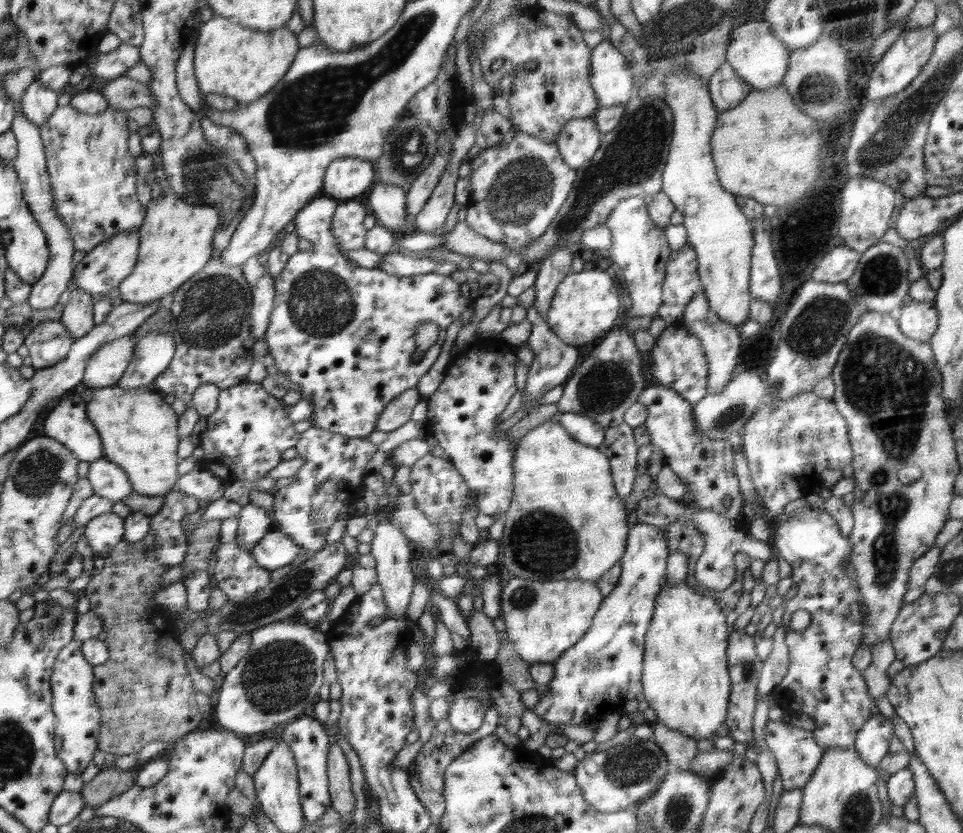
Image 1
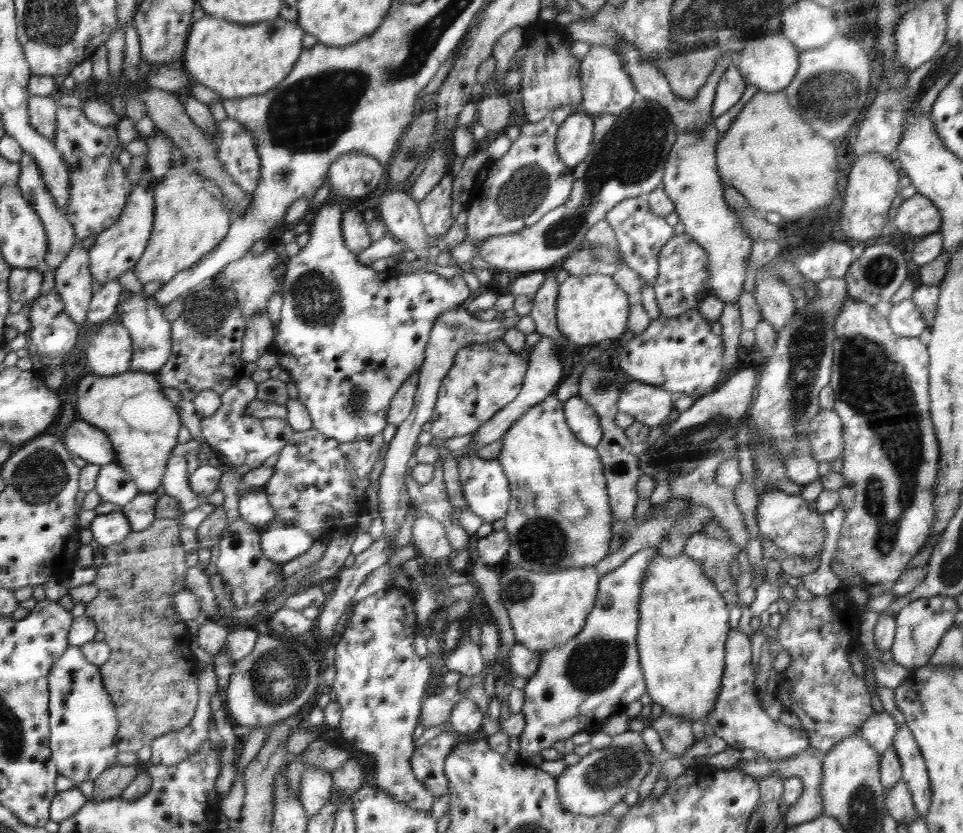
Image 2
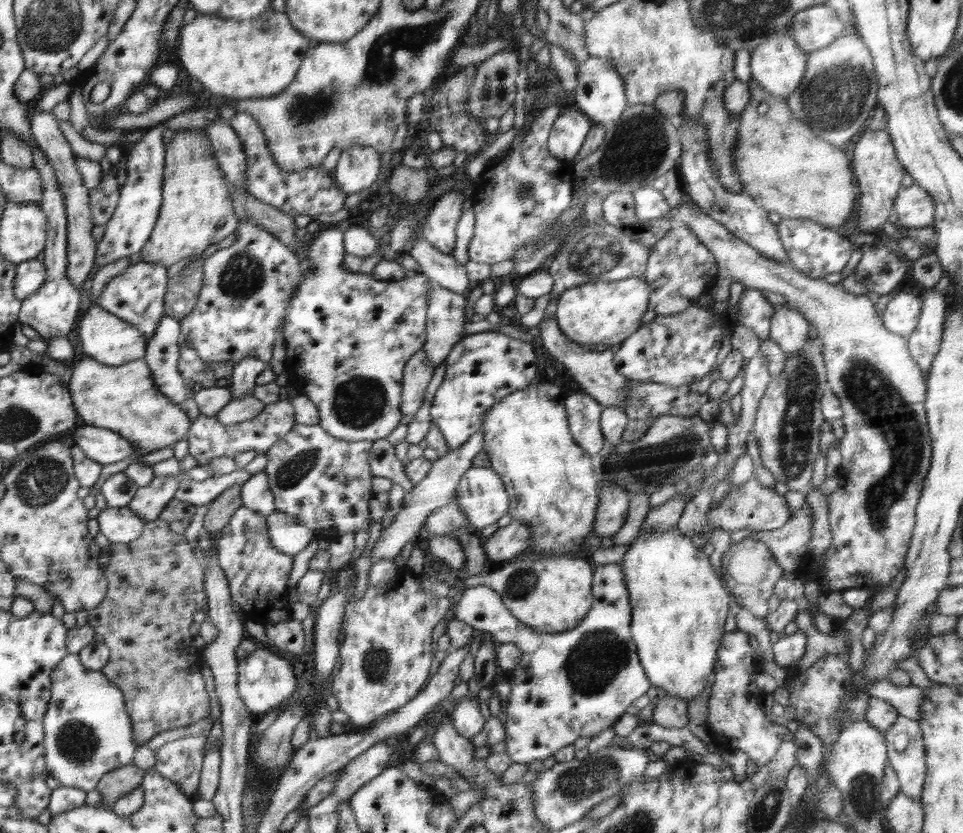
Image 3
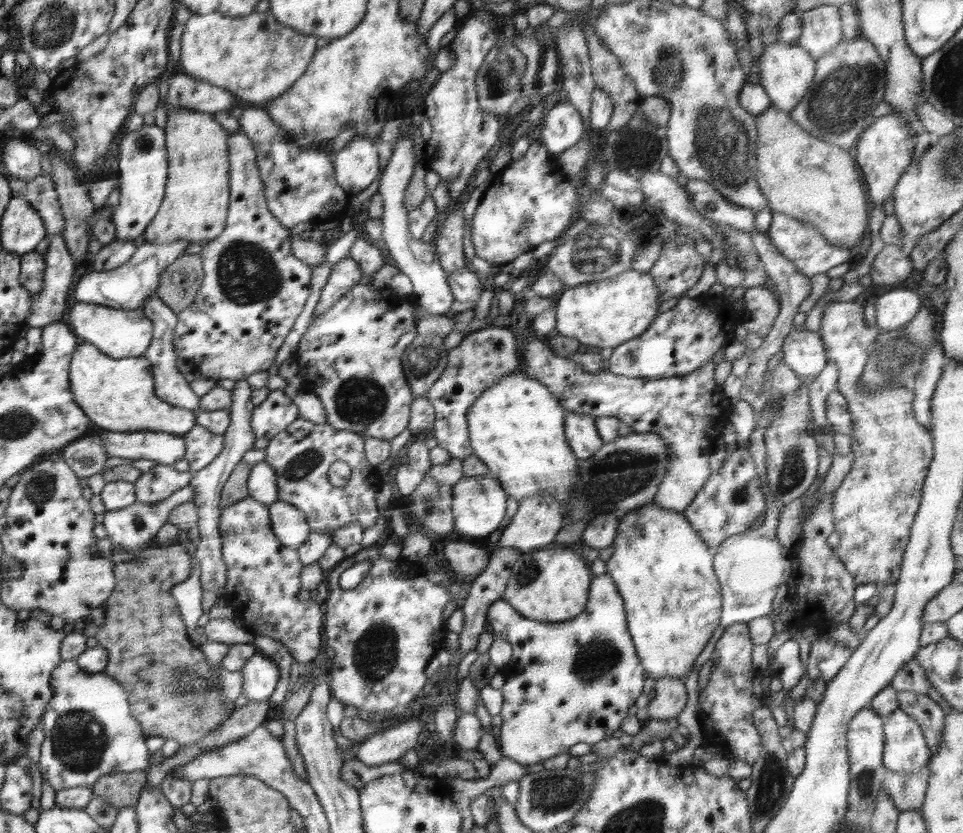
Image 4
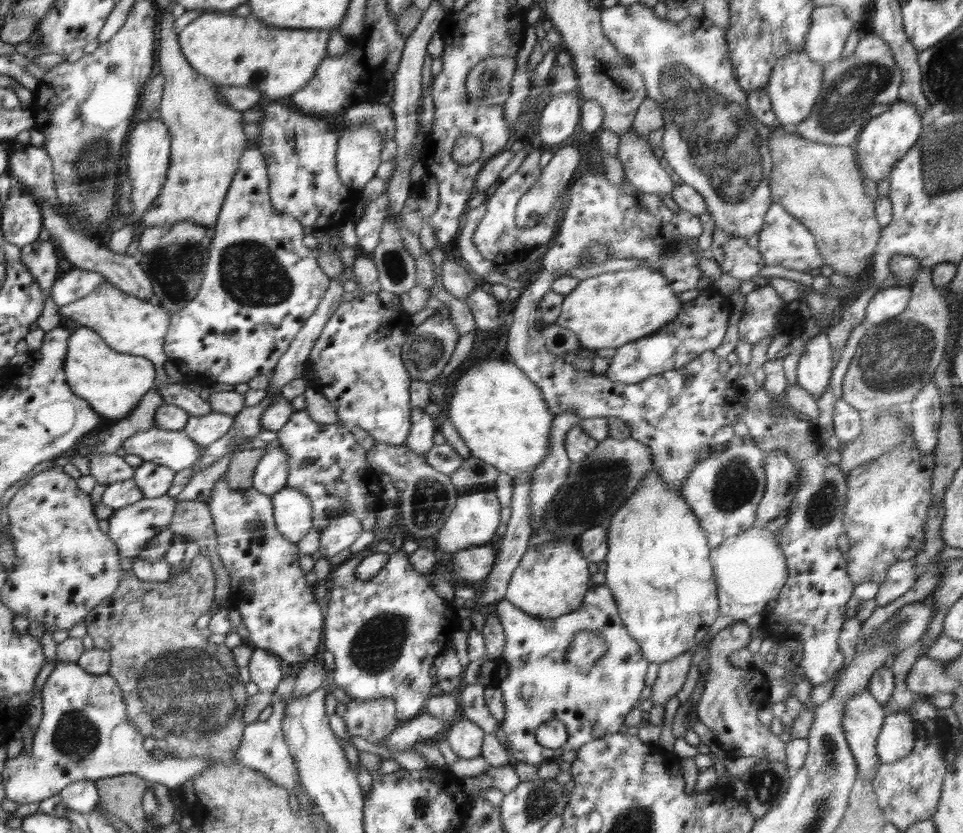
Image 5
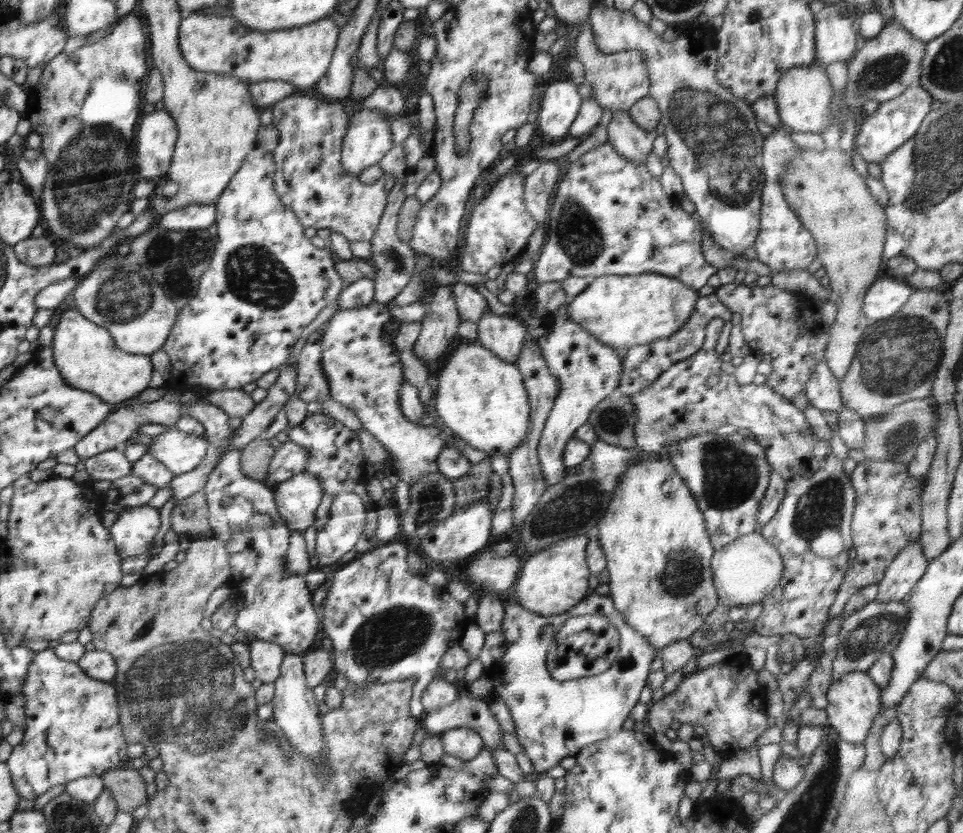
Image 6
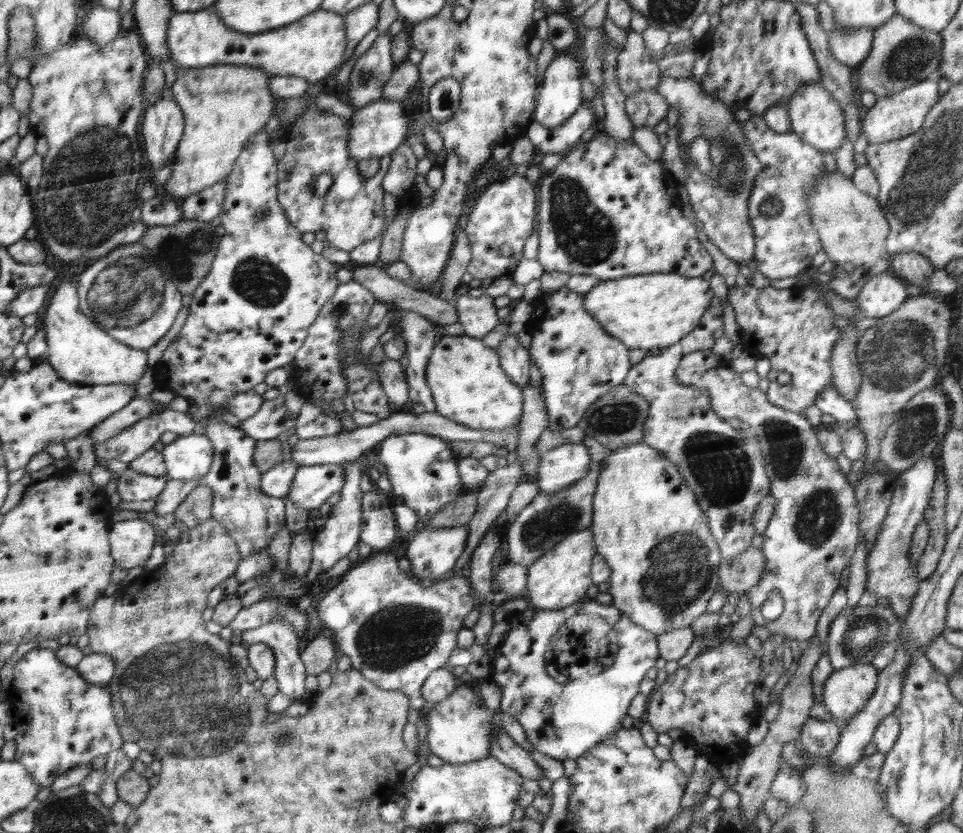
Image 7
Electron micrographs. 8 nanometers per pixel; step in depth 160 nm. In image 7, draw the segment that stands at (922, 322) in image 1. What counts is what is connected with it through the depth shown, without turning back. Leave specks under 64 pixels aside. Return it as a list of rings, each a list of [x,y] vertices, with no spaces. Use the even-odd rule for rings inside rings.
[[[886,272],[871,277],[855,301],[864,316],[882,318],[894,312],[912,293],[898,277]]]

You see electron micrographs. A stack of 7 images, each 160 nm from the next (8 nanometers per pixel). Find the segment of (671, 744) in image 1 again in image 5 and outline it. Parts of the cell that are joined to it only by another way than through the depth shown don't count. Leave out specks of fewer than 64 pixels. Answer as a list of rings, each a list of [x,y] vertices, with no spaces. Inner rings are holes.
[[[692,651],[684,652],[682,656],[676,656],[672,662],[664,662],[660,665],[655,683],[651,686],[650,698],[653,706],[662,705],[664,708],[668,699],[681,690],[692,666],[692,659]]]

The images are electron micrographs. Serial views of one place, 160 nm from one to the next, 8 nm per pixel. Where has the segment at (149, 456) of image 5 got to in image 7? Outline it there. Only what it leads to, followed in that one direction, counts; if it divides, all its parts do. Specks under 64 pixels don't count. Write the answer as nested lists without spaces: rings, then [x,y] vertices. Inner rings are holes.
[[[202,433],[180,435],[161,451],[170,479],[192,480],[206,476],[214,460],[215,449],[211,439]]]

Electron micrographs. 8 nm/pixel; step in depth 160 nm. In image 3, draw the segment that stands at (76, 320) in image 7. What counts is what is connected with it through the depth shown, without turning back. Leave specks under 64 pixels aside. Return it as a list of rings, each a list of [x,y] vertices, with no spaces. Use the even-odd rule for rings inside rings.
[[[86,357],[72,366],[71,371],[69,390],[85,424],[123,435],[135,444],[138,457],[154,450],[168,450],[168,446],[188,438],[191,433],[194,417],[184,410],[186,404],[172,402],[171,398],[164,396],[152,380],[145,358],[126,365],[108,366]]]

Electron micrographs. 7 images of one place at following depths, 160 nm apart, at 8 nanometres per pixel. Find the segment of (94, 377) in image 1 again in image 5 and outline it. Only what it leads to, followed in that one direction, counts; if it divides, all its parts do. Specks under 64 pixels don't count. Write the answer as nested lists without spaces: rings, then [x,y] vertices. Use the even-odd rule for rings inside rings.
[[[104,283],[85,297],[61,306],[58,312],[74,320],[76,324],[95,330],[114,350],[151,359],[157,370],[164,372],[167,355],[164,354],[164,336],[167,336],[170,328],[171,316],[160,303],[139,299],[137,296],[123,293],[110,283]]]

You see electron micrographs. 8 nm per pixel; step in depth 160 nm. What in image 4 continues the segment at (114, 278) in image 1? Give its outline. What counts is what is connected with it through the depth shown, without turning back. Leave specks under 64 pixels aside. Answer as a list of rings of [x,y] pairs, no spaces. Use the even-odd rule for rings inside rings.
[[[161,122],[152,126],[142,125],[122,138],[119,166],[122,173],[119,179],[120,199],[111,217],[116,226],[114,242],[134,242],[147,231],[147,226],[158,214],[166,196],[167,180],[170,178],[170,158],[167,154],[166,131]]]

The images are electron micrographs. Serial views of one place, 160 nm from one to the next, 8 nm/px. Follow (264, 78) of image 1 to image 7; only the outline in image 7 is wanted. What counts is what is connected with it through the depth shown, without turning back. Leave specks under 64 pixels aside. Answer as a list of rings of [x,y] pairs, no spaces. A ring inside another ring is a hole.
[[[214,8],[199,11],[176,13],[174,12],[168,23],[165,44],[171,58],[181,66],[200,68],[203,66],[227,65],[258,67],[266,71],[270,77],[274,75],[292,75],[305,78],[309,83],[318,82],[326,78],[332,70],[342,64],[347,50],[346,18],[341,14],[328,12],[321,8],[314,13],[307,14],[302,20],[293,22],[282,28],[264,31],[263,33],[244,33],[228,27]]]

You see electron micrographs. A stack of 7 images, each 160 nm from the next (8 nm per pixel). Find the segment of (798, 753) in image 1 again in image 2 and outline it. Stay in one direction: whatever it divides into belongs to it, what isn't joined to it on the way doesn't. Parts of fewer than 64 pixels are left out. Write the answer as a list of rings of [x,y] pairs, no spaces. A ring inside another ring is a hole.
[[[732,629],[728,633],[725,648],[725,663],[723,666],[720,694],[716,699],[714,710],[708,716],[706,723],[712,725],[714,734],[727,742],[727,746],[742,751],[752,748],[762,752],[764,758],[774,762],[777,767],[779,760],[798,754],[810,747],[810,739],[806,730],[789,728],[780,721],[774,722],[756,700],[756,674],[752,668],[751,640],[740,629]]]

